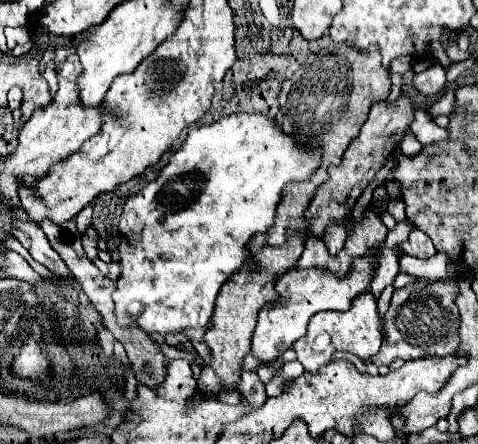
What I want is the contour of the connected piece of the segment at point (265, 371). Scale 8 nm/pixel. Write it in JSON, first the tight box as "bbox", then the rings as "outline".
{"bbox":[258,359,282,383],"outline":[[[282,359],[274,361],[272,365],[262,365],[262,367],[258,369],[258,377],[260,377],[264,383],[268,383],[268,381],[274,377],[274,373],[280,369],[280,365],[282,365]]]}

